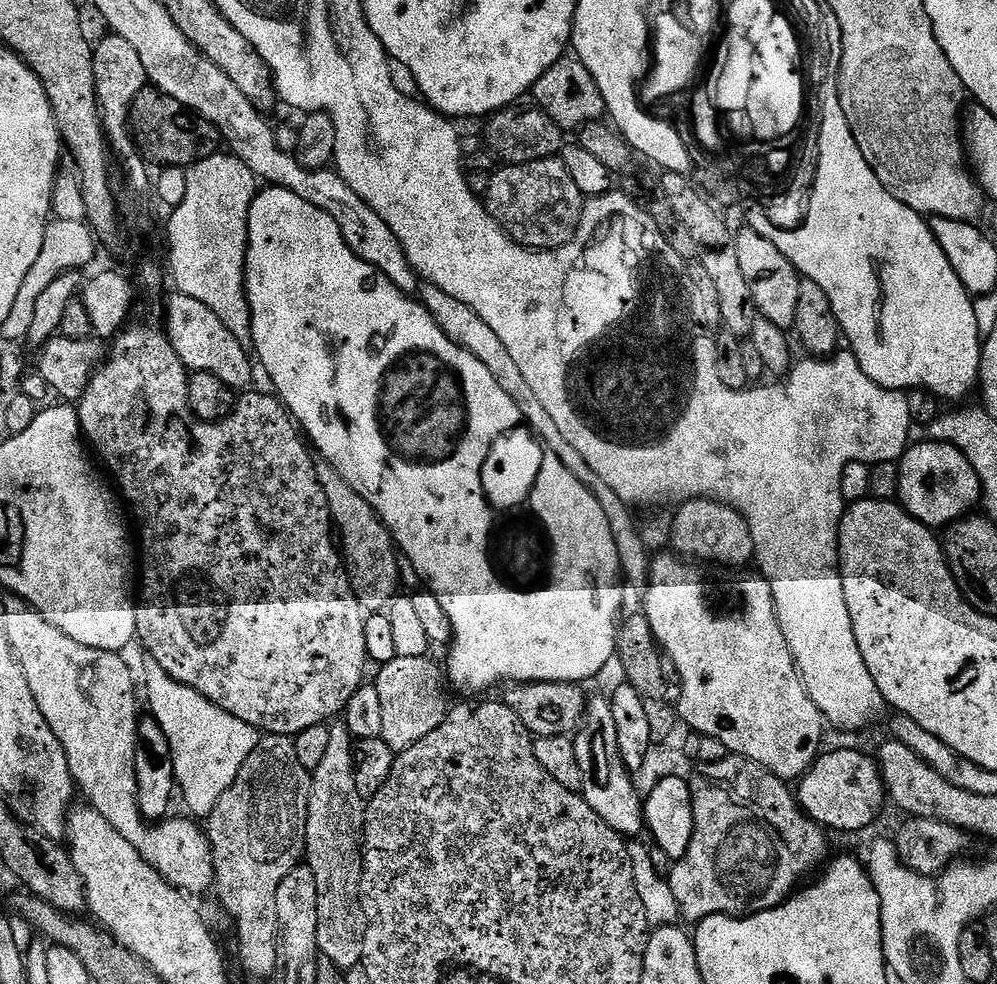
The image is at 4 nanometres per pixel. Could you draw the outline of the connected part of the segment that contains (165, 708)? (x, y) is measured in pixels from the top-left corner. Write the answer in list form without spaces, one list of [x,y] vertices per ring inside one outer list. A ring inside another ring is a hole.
[[[150,658],[145,659],[142,692],[148,695],[151,719],[158,722],[170,744],[172,775],[175,783],[180,783],[180,792],[193,812],[189,813],[196,818],[207,818],[218,798],[222,798],[238,778],[238,770],[242,770],[262,734],[254,726],[242,722],[242,718],[234,718],[234,714],[198,694],[198,690],[170,678],[170,674]]]

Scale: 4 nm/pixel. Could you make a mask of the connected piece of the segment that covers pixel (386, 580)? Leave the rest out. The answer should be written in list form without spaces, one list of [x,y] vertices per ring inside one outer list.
[[[323,462],[316,464],[316,477],[322,486],[322,494],[326,494],[328,509],[332,515],[333,525],[338,529],[338,544],[342,549],[342,559],[348,574],[348,580],[356,595],[356,600],[365,613],[376,614],[387,609],[393,596],[401,587],[396,555],[398,549],[392,539],[391,532],[385,526],[379,514],[334,470],[334,466]]]

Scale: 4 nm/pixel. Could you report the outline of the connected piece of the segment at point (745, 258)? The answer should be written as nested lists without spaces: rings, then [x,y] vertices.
[[[745,226],[734,236],[734,247],[738,254],[738,266],[742,266],[742,274],[746,274],[748,285],[754,298],[757,313],[763,319],[774,322],[774,326],[785,330],[795,329],[794,314],[798,314],[798,286],[802,279],[796,267],[778,250],[775,239],[752,226]]]

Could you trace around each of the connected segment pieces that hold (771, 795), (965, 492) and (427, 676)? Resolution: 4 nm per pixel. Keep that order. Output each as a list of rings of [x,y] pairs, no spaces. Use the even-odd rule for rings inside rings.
[[[733,755],[722,762],[700,764],[692,773],[690,787],[694,838],[684,857],[671,865],[672,873],[666,876],[684,920],[699,922],[707,916],[739,918],[770,910],[784,903],[829,859],[829,833],[804,812],[789,785],[760,764]]]
[[[925,439],[904,449],[898,461],[900,488],[898,503],[920,524],[933,530],[947,529],[949,524],[969,515],[981,503],[978,474],[962,450],[950,443]]]
[[[397,656],[395,660],[383,665],[374,679],[379,701],[382,704],[382,730],[379,739],[390,746],[397,754],[417,744],[426,734],[434,734],[438,726],[448,717],[450,703],[444,693],[446,676],[438,665],[428,656],[406,658]]]

